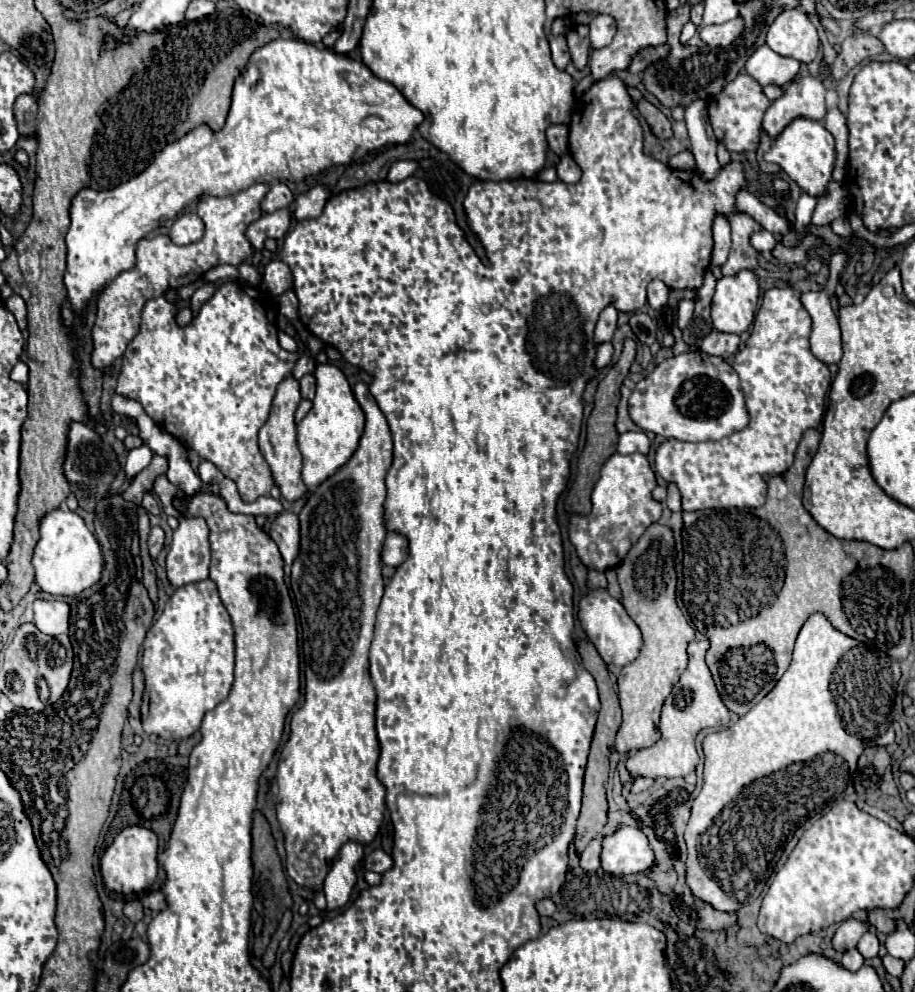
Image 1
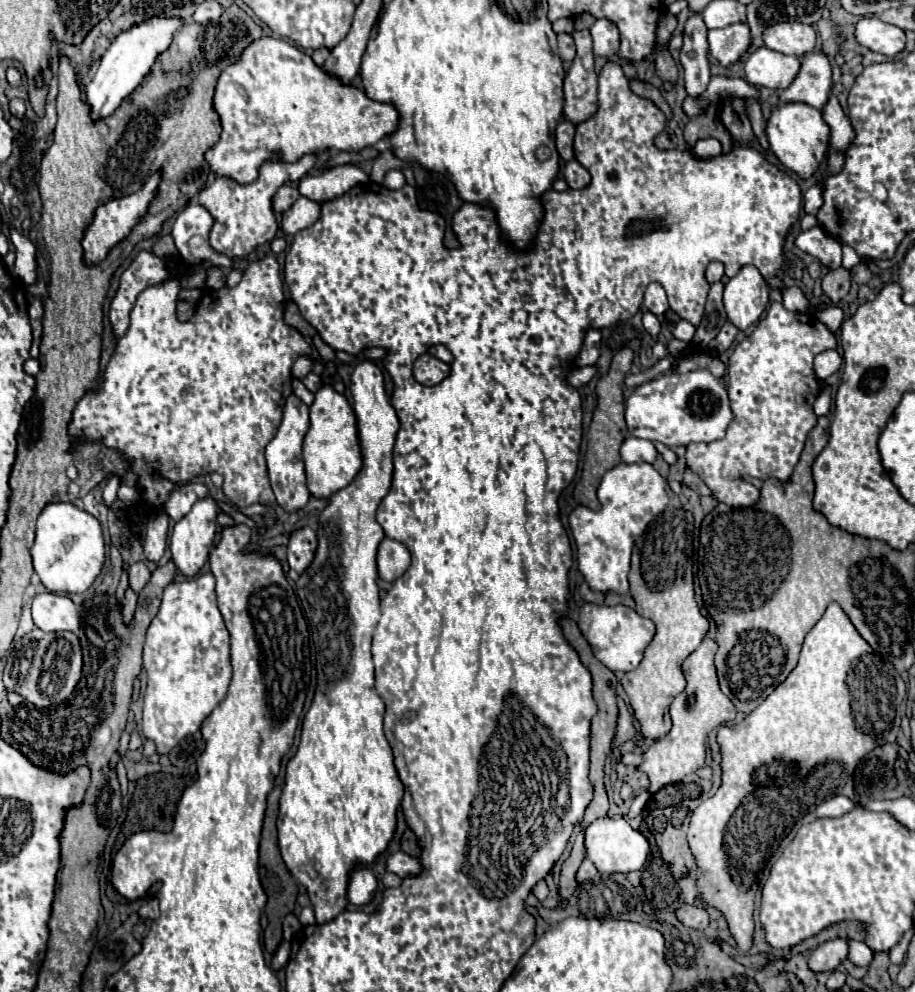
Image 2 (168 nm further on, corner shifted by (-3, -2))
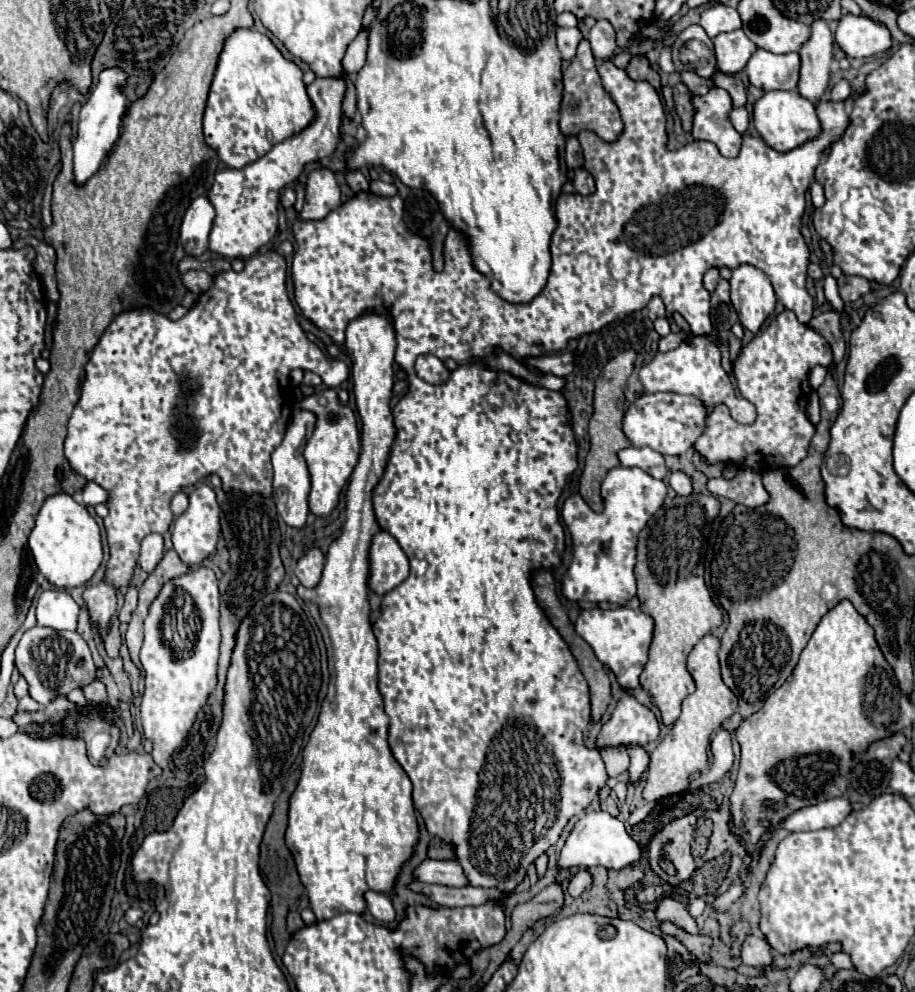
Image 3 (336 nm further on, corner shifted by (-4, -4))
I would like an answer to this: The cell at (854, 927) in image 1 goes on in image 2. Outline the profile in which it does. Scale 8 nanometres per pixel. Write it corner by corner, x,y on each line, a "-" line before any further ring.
836,938
824,942
808,956
808,968
812,972
832,972
838,968
842,960
846,960
846,954
848,954
848,940

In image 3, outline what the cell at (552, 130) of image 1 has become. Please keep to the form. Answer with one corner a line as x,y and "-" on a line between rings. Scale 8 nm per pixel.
569,136
569,138
567,138
565,162
567,162
569,168
579,168
579,166
583,166
583,154
581,154
581,146
579,146
577,136

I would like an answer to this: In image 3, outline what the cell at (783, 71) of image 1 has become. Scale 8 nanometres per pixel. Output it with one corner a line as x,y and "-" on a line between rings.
755,50
745,66
747,78
761,90
793,90
799,80
799,54

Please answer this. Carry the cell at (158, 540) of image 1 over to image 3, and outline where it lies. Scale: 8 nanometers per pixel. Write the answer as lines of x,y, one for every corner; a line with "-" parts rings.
149,534
141,542
141,556
139,556
139,566
145,572
153,572
153,568
161,562
163,558
163,536
161,534

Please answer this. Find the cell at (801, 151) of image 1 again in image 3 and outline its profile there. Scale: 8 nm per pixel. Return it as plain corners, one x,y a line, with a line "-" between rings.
797,90
765,92
755,104
753,118
755,118
755,128
759,136
765,140
765,144
769,144
777,152
789,152
821,134
821,122
817,118
815,106
809,100
801,98

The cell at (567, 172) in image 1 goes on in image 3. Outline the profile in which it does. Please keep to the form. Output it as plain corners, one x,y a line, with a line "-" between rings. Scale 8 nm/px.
577,168
575,170
575,176
573,176
573,186
579,194
591,194
595,190
595,182
593,182
593,176
585,170
585,168

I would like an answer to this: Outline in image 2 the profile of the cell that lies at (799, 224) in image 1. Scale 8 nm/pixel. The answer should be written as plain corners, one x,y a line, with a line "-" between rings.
820,184
812,186
806,194
804,194
804,212
806,214
816,214
822,206
822,198
820,198

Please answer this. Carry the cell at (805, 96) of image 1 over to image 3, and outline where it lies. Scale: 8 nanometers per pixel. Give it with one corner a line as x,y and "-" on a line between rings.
825,20
811,24
811,38
799,50
801,54
801,78
797,92
809,102
821,102
829,86
829,66
833,60
833,34

